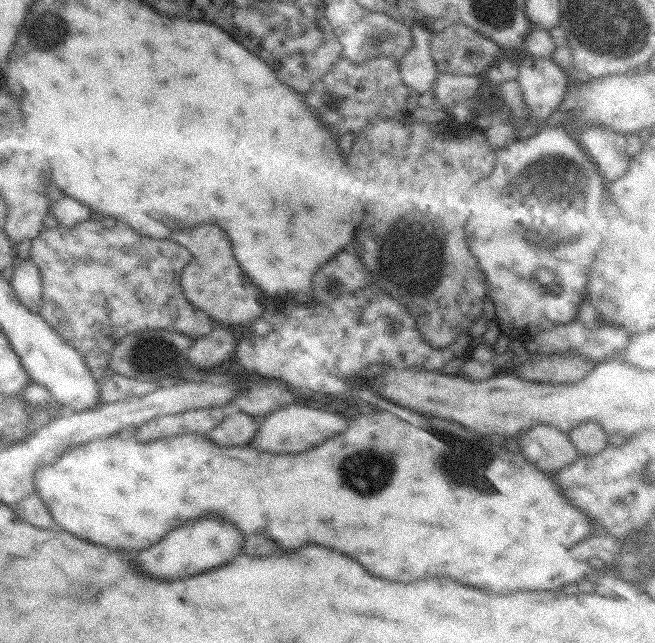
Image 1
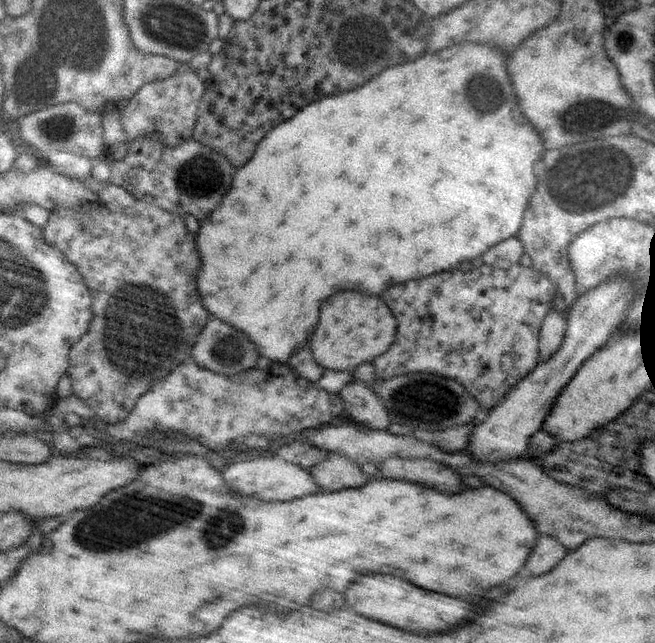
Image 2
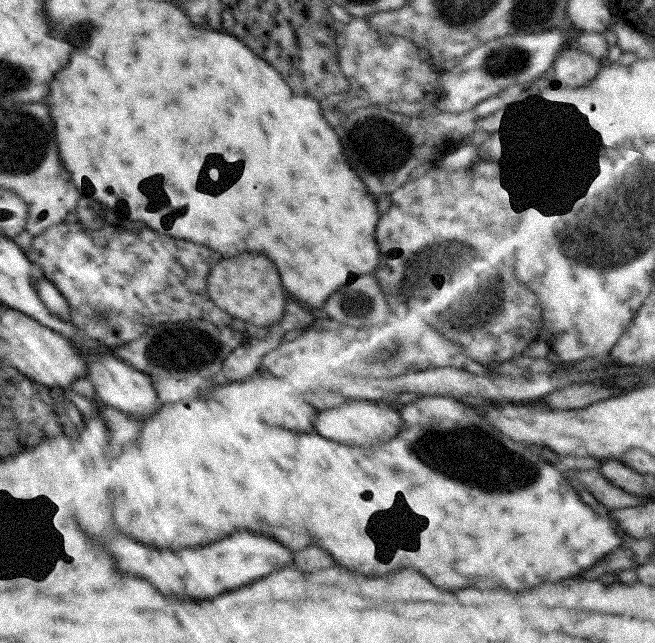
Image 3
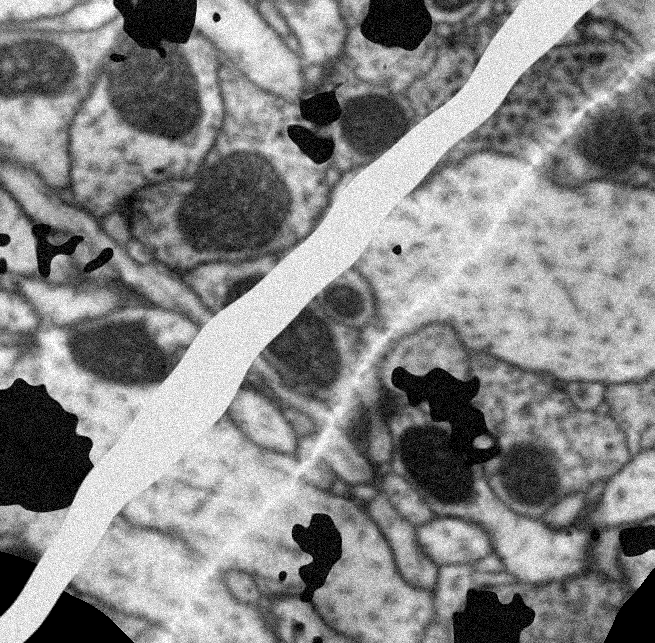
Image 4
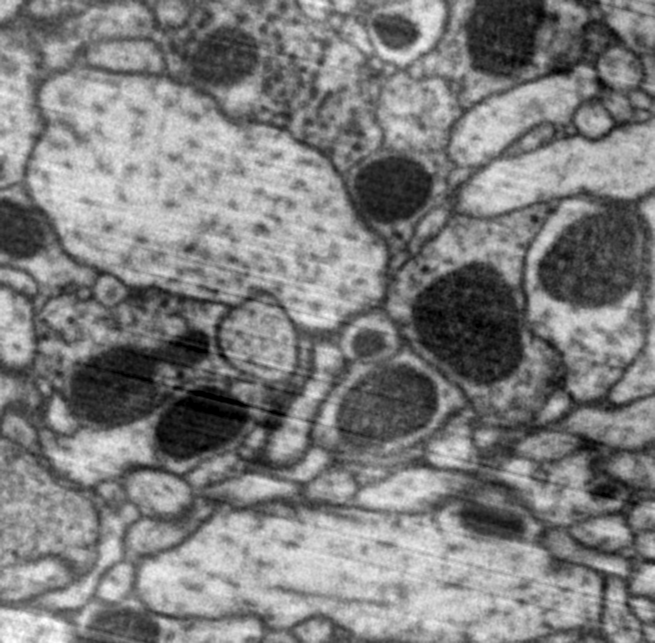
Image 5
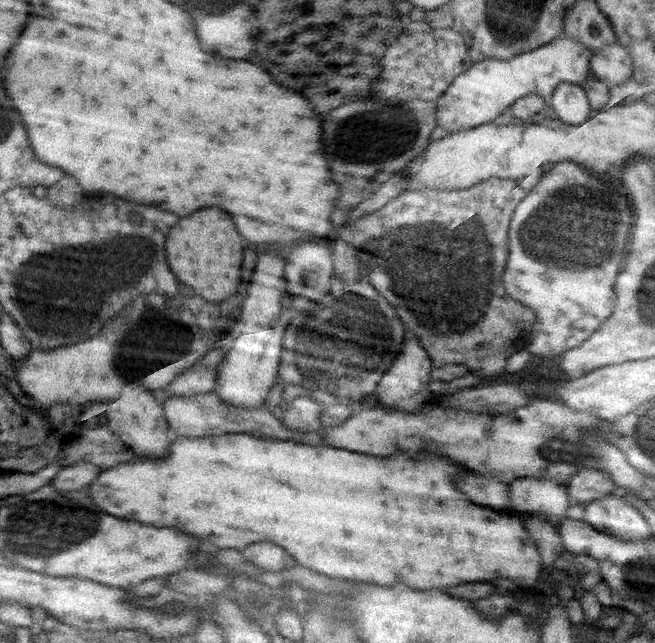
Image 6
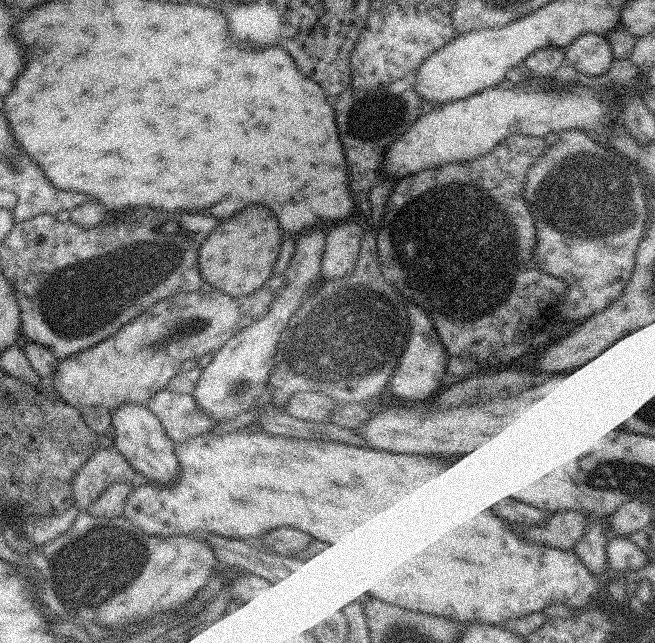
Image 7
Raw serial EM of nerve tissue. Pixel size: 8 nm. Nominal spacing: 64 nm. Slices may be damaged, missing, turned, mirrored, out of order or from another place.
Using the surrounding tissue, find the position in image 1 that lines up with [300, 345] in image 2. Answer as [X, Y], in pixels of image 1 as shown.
[255, 278]

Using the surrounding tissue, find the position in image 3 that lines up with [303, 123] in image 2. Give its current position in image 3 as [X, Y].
[241, 53]

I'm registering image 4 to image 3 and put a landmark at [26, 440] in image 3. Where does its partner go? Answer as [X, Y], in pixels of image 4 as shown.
[525, 637]

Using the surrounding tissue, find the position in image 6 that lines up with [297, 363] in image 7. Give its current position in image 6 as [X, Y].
[302, 367]

